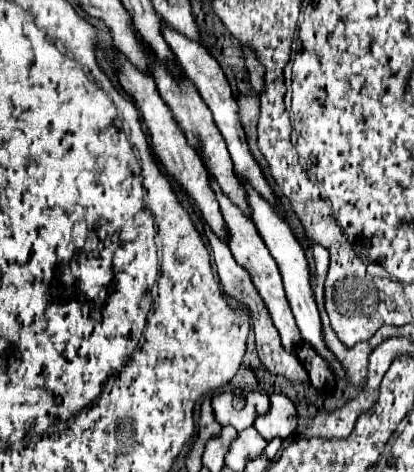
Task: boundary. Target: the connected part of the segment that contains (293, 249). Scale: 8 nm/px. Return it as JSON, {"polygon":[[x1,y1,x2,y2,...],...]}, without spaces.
{"polygon":[[243,182,243,190,245,190,245,196,247,196,247,204,251,208,251,220,259,232,259,236,263,238,263,242,267,244,271,256,275,258,275,262,279,264,279,272,281,272,281,278,283,278,283,284,285,284,285,292,287,292,287,300,291,304,291,310,293,310,293,316,297,320,297,328,303,336,303,340,307,340,315,352,319,352,325,360,331,360,331,366,335,368,335,374,339,378,347,378,341,364,331,356,331,352,327,352,327,348,323,348,323,338,321,338,321,318,319,318,319,312,317,312,317,304,315,304,315,298,313,298,313,290,311,290,311,284,309,284,309,266,307,266,307,260,305,260,305,254,303,254,303,248,301,244,295,240,295,236,291,234,289,226,281,220,281,216,275,212,275,208,257,192,253,190,249,184]]}

